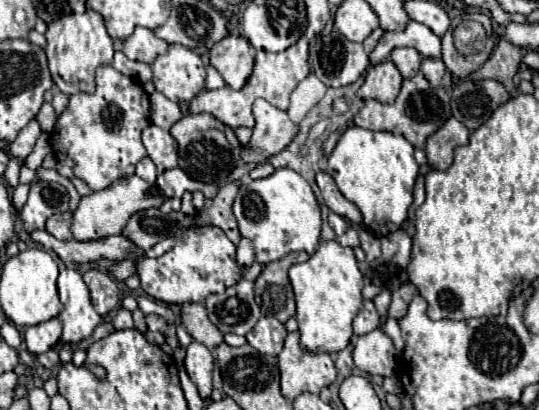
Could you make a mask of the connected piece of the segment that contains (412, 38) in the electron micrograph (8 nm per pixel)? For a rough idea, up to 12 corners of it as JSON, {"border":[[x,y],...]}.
{"border":[[417,21],[385,31],[371,63],[395,47],[415,47],[421,57],[441,57],[439,37]]}

